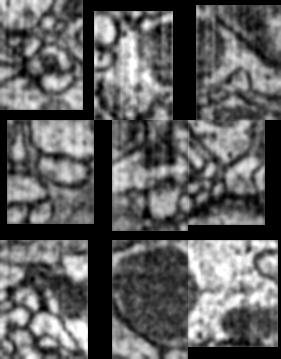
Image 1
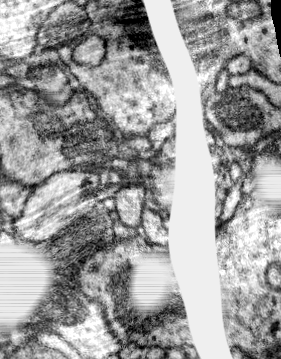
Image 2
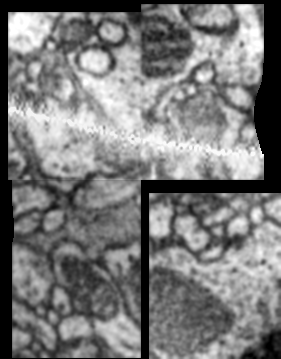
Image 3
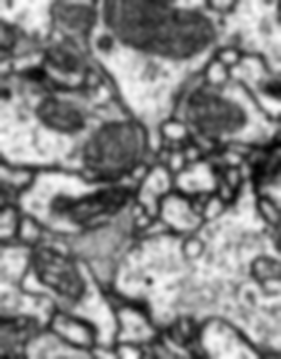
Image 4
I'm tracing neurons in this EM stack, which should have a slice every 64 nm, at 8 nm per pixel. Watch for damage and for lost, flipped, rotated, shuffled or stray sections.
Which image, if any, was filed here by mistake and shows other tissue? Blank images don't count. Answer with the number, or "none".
none

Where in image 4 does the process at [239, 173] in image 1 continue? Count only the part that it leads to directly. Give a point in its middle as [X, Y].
[268, 210]

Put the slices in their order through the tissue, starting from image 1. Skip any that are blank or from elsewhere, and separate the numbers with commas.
1, 3, 2, 4

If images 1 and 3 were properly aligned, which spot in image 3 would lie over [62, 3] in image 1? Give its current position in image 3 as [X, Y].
[65, 23]

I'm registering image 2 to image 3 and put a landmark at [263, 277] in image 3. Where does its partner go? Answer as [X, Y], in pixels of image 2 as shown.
[250, 267]

